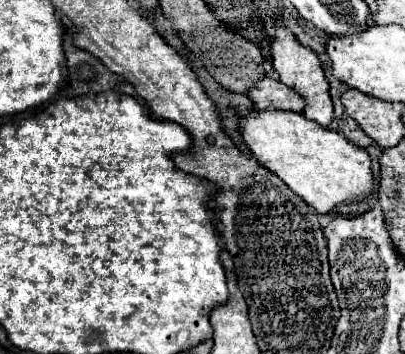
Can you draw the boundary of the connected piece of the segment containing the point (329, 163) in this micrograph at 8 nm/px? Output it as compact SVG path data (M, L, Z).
M252 109L238 123L242 141L256 161L278 175L296 195L318 213L330 213L338 205L368 201L372 191L370 157L364 149L346 141L340 133L308 121L302 113L282 109Z

